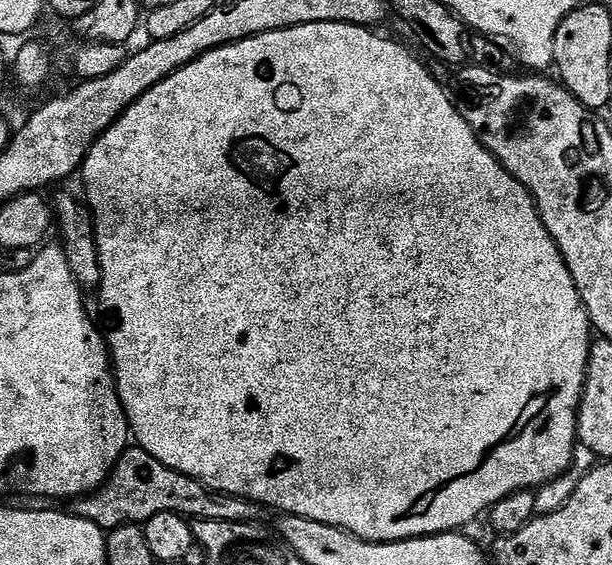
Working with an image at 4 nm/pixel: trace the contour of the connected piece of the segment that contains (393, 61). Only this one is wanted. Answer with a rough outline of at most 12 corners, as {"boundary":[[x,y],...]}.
{"boundary":[[351,23],[81,168],[134,442],[370,543],[571,467],[535,198]]}

